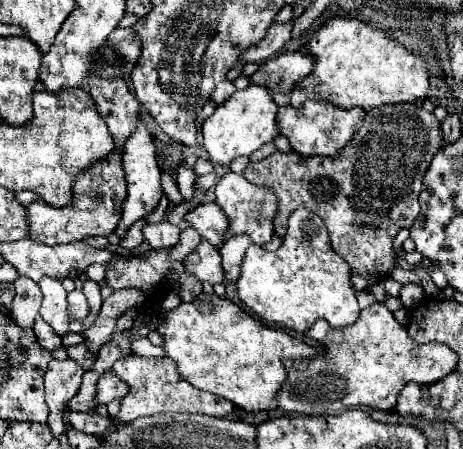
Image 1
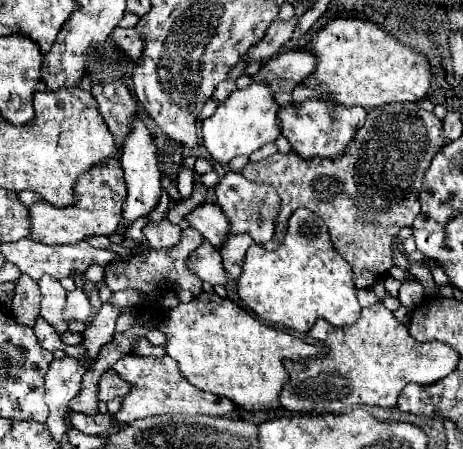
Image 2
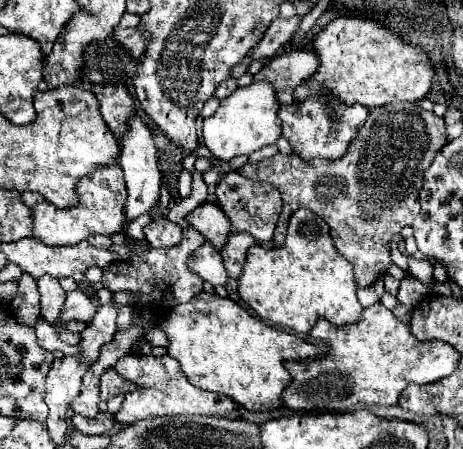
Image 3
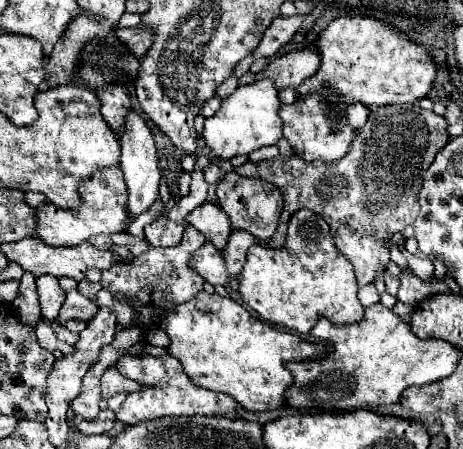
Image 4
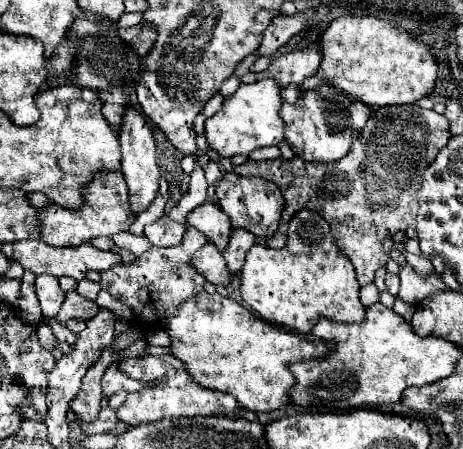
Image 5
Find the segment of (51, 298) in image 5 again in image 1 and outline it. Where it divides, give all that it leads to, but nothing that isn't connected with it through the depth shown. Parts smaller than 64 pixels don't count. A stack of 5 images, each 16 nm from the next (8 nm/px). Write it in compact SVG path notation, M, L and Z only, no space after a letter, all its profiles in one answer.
M44 276L44 280L38 282L44 300L40 308L40 316L52 326L52 328L68 328L66 318L66 290L62 288L60 280L52 280L50 276Z

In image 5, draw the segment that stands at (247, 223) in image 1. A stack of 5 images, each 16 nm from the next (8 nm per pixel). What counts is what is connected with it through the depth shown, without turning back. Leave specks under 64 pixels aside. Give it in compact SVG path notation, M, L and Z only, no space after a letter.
M226 172L216 186L216 196L220 208L230 216L234 228L246 228L256 238L266 238L272 236L272 232L276 232L284 206L282 192L280 188L276 188L276 184L256 176L240 176L236 172Z

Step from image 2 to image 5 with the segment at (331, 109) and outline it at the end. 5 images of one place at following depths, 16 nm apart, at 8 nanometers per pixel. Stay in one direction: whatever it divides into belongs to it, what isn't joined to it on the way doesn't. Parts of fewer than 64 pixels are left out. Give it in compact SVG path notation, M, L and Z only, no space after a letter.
M320 80L316 90L308 90L294 104L282 104L280 116L284 120L284 136L296 156L310 162L334 162L350 152L364 124L372 116L372 108L368 104L360 104L356 100L348 100L344 92Z

